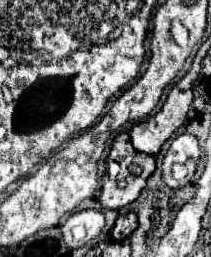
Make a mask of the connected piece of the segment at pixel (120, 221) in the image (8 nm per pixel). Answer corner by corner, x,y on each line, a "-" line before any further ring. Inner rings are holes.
129,212
129,214
117,218
117,224
109,234
111,234
113,240
125,240
135,228
137,228
137,214

